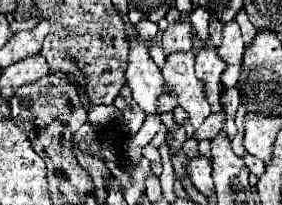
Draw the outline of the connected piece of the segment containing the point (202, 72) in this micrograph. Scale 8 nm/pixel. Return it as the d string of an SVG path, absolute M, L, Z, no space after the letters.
M204 46L196 56L196 76L206 82L206 98L210 100L212 112L220 112L220 74L226 68L216 48Z

